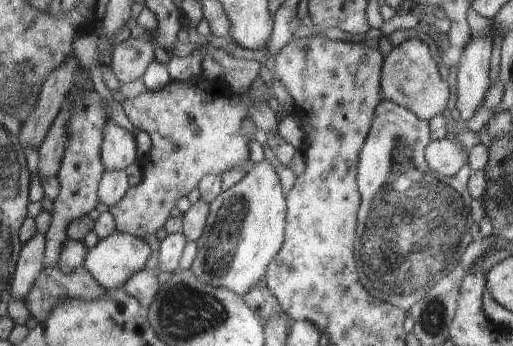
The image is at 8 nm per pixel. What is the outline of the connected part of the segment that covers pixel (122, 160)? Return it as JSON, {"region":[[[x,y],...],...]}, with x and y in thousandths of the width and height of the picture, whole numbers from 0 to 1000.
{"region":[[[212,350],[205,373],[201,468],[209,494],[238,494],[265,460],[271,460],[263,387]]]}

